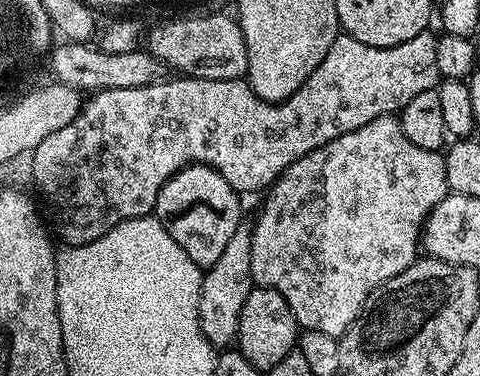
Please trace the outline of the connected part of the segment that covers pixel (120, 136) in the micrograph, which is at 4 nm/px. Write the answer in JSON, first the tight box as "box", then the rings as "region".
{"box":[31,32,441,246],"region":[[[426,32],[414,36],[403,44],[395,44],[391,48],[375,48],[355,40],[350,34],[338,33],[335,44],[331,44],[331,48],[327,48],[327,56],[323,56],[319,68],[315,68],[315,72],[311,72],[311,76],[307,76],[305,83],[291,97],[285,98],[281,102],[263,100],[249,87],[248,81],[240,78],[207,80],[206,78],[191,78],[188,76],[169,76],[173,78],[167,79],[166,82],[158,80],[139,88],[115,88],[114,90],[96,91],[90,97],[93,99],[90,102],[88,99],[82,105],[81,111],[77,113],[77,118],[71,120],[71,124],[67,124],[67,128],[59,128],[59,132],[51,132],[51,136],[47,136],[47,140],[43,140],[43,144],[39,144],[31,152],[33,178],[37,181],[37,190],[45,197],[45,202],[49,205],[49,210],[53,213],[53,222],[57,225],[57,234],[62,238],[62,243],[65,246],[82,246],[99,236],[103,236],[120,222],[152,215],[156,211],[157,197],[163,188],[163,184],[167,184],[167,180],[171,176],[175,176],[185,166],[194,164],[210,166],[213,170],[219,171],[223,180],[227,180],[227,184],[231,184],[231,188],[242,195],[253,194],[256,190],[261,190],[260,192],[268,191],[269,187],[285,173],[285,169],[291,164],[295,164],[305,154],[323,148],[331,140],[338,138],[340,134],[355,132],[355,128],[363,128],[363,124],[371,124],[371,120],[375,120],[379,116],[384,114],[396,115],[414,96],[419,96],[419,92],[434,89],[441,78],[439,60],[436,59],[437,40],[438,35],[436,33]]]}

